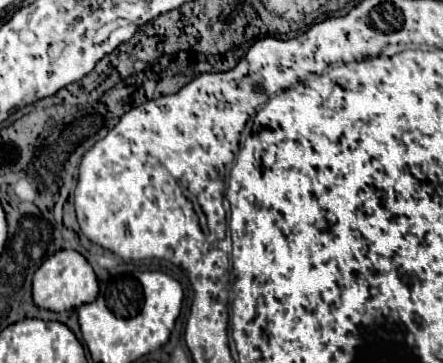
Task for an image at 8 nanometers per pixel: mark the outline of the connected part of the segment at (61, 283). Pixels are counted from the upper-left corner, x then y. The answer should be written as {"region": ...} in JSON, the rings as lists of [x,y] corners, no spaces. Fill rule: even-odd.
{"region":[[[61,249],[55,255],[51,255],[49,259],[45,259],[41,263],[41,267],[37,269],[37,273],[33,275],[33,301],[37,307],[41,309],[49,309],[55,313],[61,311],[73,311],[85,303],[91,303],[97,299],[99,293],[99,285],[97,285],[97,277],[91,269],[91,265],[87,263],[87,259],[77,253],[77,251],[67,251]]]}

